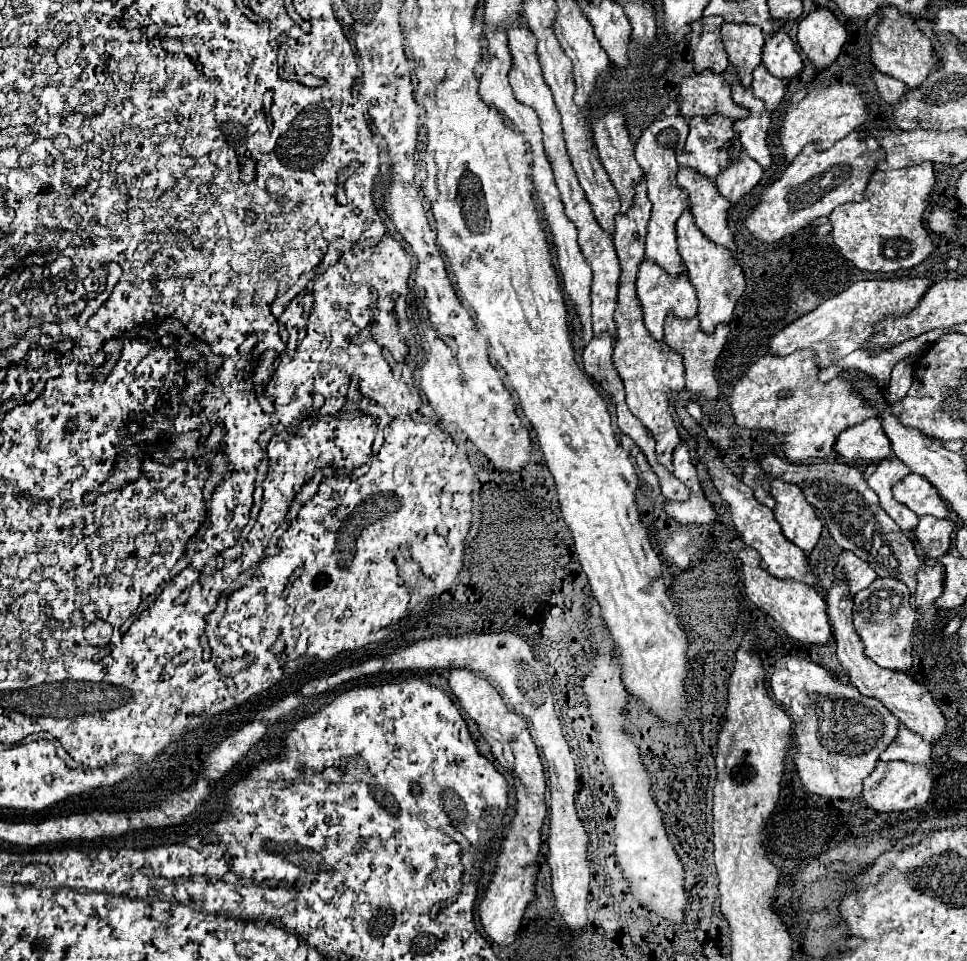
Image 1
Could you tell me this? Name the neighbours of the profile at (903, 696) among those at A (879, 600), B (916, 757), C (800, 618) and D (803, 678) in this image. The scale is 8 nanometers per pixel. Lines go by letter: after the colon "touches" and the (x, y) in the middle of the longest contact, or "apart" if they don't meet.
A: touches (863, 645)
B: touches (915, 733)
C: touches (828, 618)
D: touches (876, 699)

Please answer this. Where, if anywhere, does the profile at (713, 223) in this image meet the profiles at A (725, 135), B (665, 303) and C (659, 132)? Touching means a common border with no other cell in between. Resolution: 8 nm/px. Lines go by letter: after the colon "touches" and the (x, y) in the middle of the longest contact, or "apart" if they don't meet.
A: touches (697, 172)
B: apart
C: touches (681, 186)

